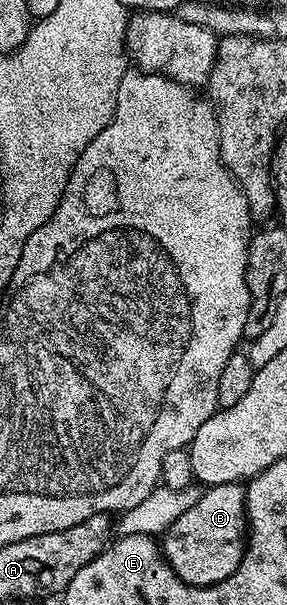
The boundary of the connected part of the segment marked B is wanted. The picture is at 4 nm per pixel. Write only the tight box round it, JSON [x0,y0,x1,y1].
[159,482,247,586]

